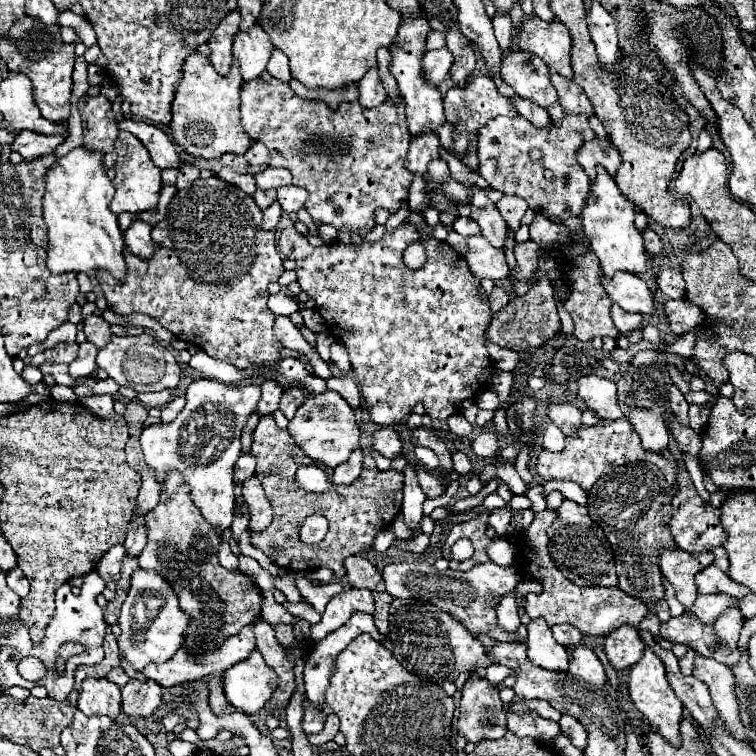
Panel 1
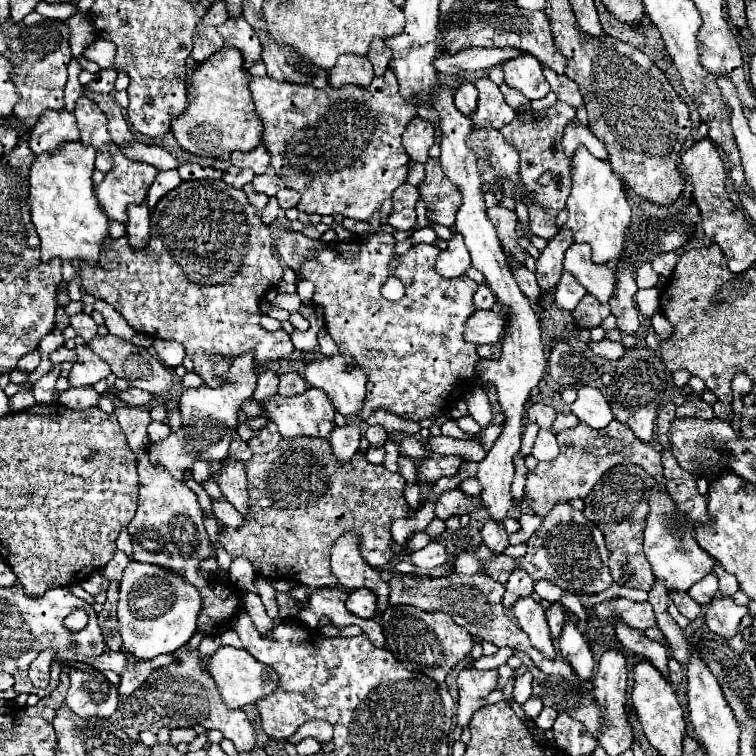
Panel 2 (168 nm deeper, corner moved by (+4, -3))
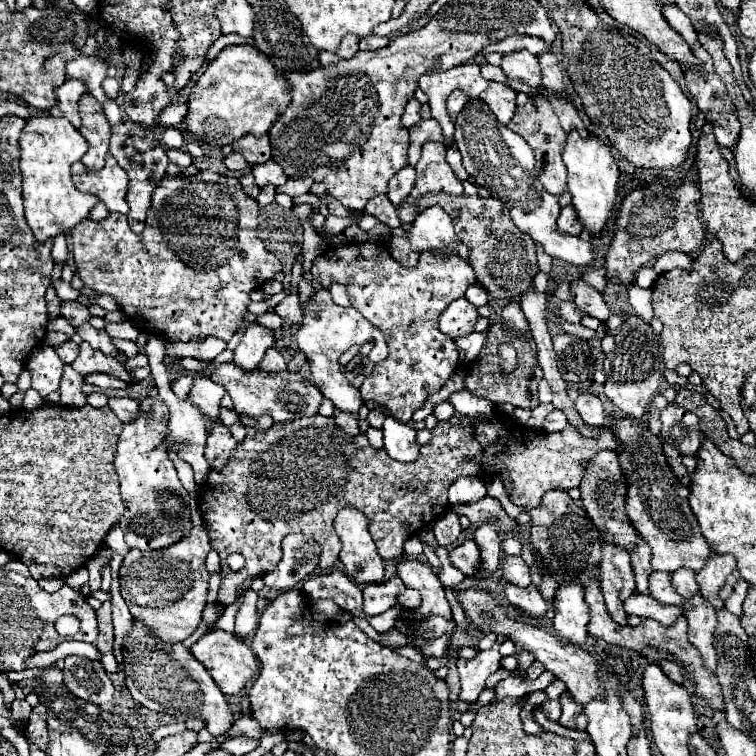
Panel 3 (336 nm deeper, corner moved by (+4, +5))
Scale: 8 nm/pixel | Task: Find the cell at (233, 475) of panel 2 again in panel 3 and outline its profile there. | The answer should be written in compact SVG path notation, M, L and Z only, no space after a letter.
M214 424L210 430L210 436L206 440L206 460L214 470L222 470L230 456L234 454L238 442L234 440L234 436L230 436L230 432L226 430L224 424Z

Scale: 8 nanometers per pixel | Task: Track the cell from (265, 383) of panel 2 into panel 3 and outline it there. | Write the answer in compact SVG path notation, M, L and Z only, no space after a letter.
M270 348L258 368L266 370L266 372L282 372L282 370L286 370L286 360L282 358L282 354L276 348Z

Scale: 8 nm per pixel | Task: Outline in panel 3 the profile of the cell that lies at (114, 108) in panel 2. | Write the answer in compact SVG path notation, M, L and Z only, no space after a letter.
M78 56L68 64L66 70L68 80L82 80L86 90L100 102L108 102L110 98L102 90L102 80L106 78L106 60L98 56Z

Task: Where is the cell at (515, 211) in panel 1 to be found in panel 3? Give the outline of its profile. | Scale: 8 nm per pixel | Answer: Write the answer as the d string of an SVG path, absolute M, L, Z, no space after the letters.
M446 192L426 194L416 202L422 212L430 204L440 204L452 218L454 228L458 228L458 236L468 246L468 262L476 272L476 282L486 286L486 292L494 298L518 298L534 280L538 272L536 264L536 244L530 240L510 218L510 212L496 198L480 198L480 196L450 196Z

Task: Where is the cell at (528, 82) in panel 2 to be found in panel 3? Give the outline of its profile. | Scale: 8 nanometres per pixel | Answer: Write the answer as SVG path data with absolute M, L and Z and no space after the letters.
M522 50L522 52L512 52L506 54L502 58L500 68L504 70L504 74L510 80L518 80L524 82L528 86L542 86L542 72L540 72L540 64L538 64L538 56Z

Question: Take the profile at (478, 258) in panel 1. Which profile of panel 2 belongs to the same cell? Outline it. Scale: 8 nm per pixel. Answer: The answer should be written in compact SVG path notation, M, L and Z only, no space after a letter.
M454 232L448 248L438 254L436 272L444 278L454 278L454 276L464 276L470 266L472 266L472 262L470 262L470 256L466 252L462 234Z

